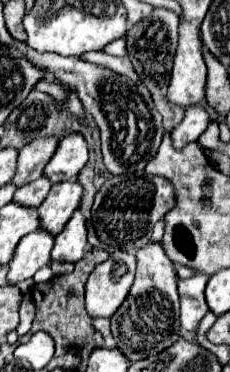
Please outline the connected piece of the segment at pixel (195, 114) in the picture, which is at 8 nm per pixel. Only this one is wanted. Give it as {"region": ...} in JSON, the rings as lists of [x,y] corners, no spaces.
{"region":[[[191,106],[185,110],[185,118],[181,120],[181,124],[177,124],[175,128],[171,128],[171,142],[175,150],[181,150],[183,146],[187,146],[189,142],[195,142],[205,128],[209,126],[211,118],[207,114],[207,110],[199,108],[199,106]]]}

